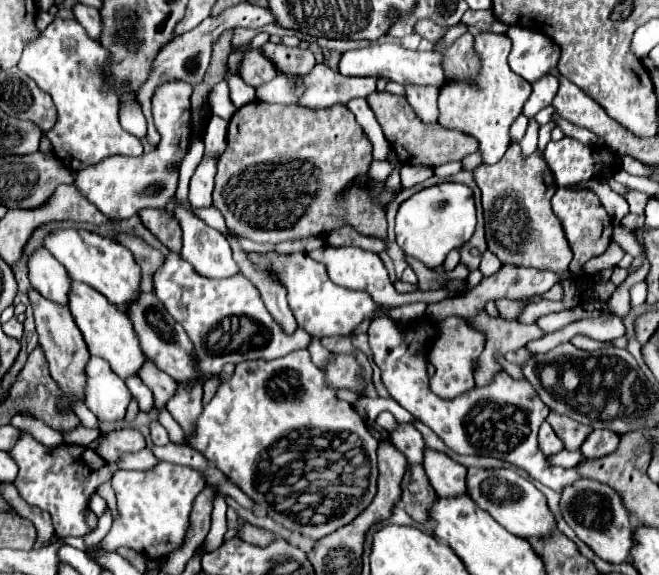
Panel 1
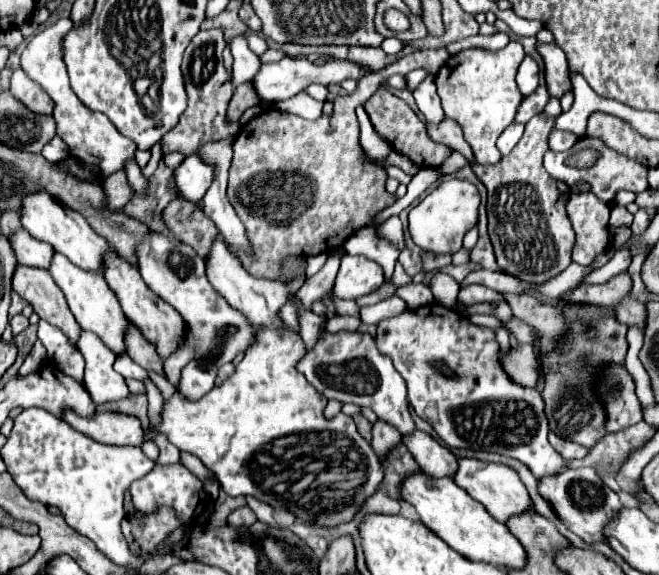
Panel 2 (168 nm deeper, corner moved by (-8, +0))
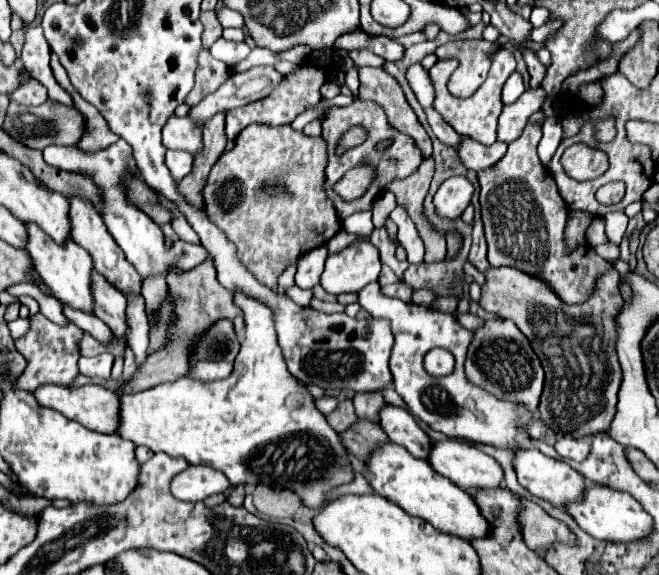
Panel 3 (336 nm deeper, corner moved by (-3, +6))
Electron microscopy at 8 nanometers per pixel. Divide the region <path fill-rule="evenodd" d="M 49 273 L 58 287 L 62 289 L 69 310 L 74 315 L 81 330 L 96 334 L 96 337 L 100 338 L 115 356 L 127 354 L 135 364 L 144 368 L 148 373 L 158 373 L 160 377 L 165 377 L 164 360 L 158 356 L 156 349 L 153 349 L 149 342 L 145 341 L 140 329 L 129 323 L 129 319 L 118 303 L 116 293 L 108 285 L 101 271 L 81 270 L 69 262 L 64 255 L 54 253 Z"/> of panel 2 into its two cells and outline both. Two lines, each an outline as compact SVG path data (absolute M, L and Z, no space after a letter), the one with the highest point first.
M54 253L49 273L58 287L62 289L69 310L74 315L81 330L96 334L96 337L100 338L115 356L127 354L126 337L129 319L124 314L116 293L108 285L103 273L101 271L81 270L59 253Z
M129 323L127 328L127 356L132 358L135 364L144 368L148 373L158 373L160 377L165 377L164 360L158 356L156 349L145 341L140 329Z

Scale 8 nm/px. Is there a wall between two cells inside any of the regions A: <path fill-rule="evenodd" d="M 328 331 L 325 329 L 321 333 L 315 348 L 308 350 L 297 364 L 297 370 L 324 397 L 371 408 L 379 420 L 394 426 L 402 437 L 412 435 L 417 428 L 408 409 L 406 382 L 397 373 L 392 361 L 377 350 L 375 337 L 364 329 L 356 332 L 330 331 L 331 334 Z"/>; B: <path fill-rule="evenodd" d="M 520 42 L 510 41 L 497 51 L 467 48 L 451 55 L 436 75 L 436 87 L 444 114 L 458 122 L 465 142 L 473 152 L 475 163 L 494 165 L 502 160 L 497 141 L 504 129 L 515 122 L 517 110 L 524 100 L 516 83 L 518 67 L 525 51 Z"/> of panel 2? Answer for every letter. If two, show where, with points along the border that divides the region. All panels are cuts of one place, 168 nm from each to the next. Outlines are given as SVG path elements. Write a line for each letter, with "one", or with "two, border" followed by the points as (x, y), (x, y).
A: one
B: one

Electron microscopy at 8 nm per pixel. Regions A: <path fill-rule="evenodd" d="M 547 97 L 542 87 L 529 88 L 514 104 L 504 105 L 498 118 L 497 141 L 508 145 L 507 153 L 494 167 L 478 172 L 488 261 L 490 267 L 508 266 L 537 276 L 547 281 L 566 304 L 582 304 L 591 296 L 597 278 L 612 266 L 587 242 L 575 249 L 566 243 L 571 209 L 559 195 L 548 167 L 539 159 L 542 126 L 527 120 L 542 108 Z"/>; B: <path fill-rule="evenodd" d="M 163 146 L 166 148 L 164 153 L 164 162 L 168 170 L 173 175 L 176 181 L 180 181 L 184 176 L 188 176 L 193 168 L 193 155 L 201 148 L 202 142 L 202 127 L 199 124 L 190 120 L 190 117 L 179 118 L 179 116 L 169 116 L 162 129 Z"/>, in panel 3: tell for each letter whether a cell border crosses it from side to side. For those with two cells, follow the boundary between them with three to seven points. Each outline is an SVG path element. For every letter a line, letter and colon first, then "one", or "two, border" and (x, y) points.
A: two, border (528, 123), (520, 135), (507, 144)
B: two, border (166, 149), (184, 150), (192, 155)

